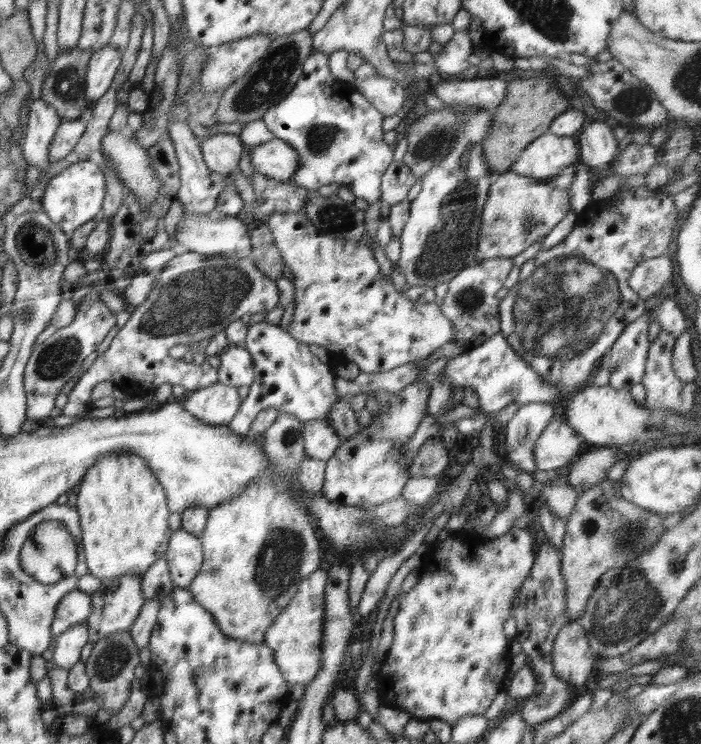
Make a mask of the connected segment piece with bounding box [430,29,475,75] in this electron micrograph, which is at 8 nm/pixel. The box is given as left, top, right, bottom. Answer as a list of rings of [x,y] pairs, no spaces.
[[[467,29],[455,31],[450,42],[443,45],[443,50],[437,56],[431,66],[438,68],[438,73],[448,75],[462,75],[469,68],[468,57],[472,54],[475,43]]]

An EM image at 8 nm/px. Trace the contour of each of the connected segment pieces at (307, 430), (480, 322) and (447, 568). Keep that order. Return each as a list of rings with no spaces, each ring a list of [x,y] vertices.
[[[310,420],[303,424],[305,454],[327,461],[342,443],[336,429],[327,420]]]
[[[512,257],[486,259],[464,268],[448,283],[448,293],[439,308],[454,323],[457,331],[457,340],[454,343],[466,347],[466,351],[481,346],[488,338],[501,332],[500,300],[495,295],[500,288],[504,288],[503,283],[513,267]]]
[[[511,528],[502,536],[483,538],[471,534],[465,541],[460,540],[460,534],[451,532],[448,538],[429,545],[418,568],[419,582],[398,597],[392,644],[375,675],[375,678],[386,678],[396,674],[392,678],[392,694],[396,682],[404,684],[404,690],[390,698],[392,706],[406,712],[411,720],[446,720],[451,725],[462,716],[485,714],[496,694],[503,690],[512,662],[511,640],[504,634],[503,624],[511,617],[516,594],[534,565],[532,541],[527,529]]]

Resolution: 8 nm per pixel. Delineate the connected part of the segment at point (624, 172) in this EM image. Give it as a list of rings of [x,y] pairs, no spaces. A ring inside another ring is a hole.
[[[630,143],[624,150],[620,150],[611,163],[613,174],[620,174],[625,178],[636,174],[648,173],[650,168],[659,162],[656,157],[657,145]]]

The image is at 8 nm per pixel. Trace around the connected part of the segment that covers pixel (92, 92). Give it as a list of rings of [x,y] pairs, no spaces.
[[[104,45],[90,57],[84,95],[90,103],[97,100],[110,88],[122,60],[122,51],[116,45]]]

